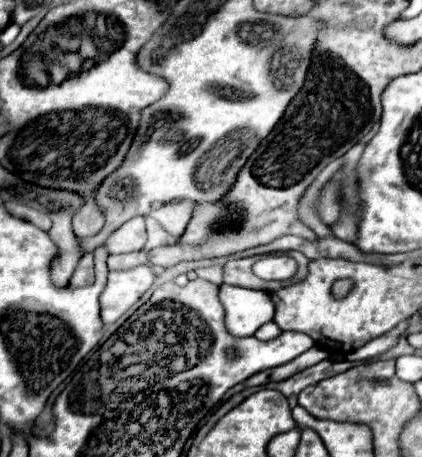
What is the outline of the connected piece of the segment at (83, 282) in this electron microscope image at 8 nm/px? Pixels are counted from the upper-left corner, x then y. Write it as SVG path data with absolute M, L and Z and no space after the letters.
M93 252L83 254L83 258L79 260L69 284L71 286L87 286L93 282Z

